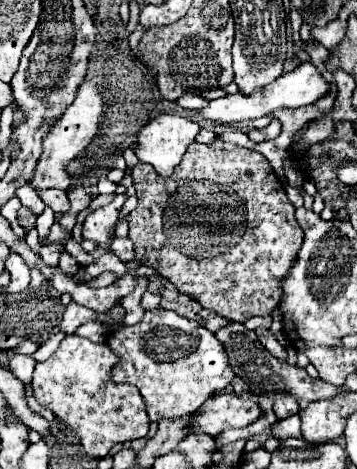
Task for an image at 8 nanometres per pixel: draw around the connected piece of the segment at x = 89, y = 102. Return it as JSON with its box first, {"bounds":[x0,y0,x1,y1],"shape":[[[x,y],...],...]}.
{"bounds":[32,78,104,190],"shape":[[[86,78],[86,82],[82,84],[82,88],[78,90],[76,100],[68,106],[68,110],[64,112],[62,120],[54,126],[54,130],[44,138],[44,152],[38,160],[36,166],[36,176],[32,180],[32,188],[34,190],[46,190],[46,188],[60,188],[66,190],[70,188],[70,174],[66,172],[66,166],[92,142],[92,138],[98,132],[100,120],[102,120],[102,110],[104,110],[104,100],[100,90],[96,88],[96,84]]]}

